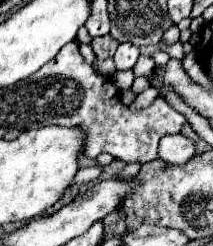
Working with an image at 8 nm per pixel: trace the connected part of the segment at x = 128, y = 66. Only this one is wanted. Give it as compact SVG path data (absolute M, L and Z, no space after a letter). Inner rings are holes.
M122 42L114 54L114 62L118 70L132 70L132 66L138 60L140 50L132 42Z

